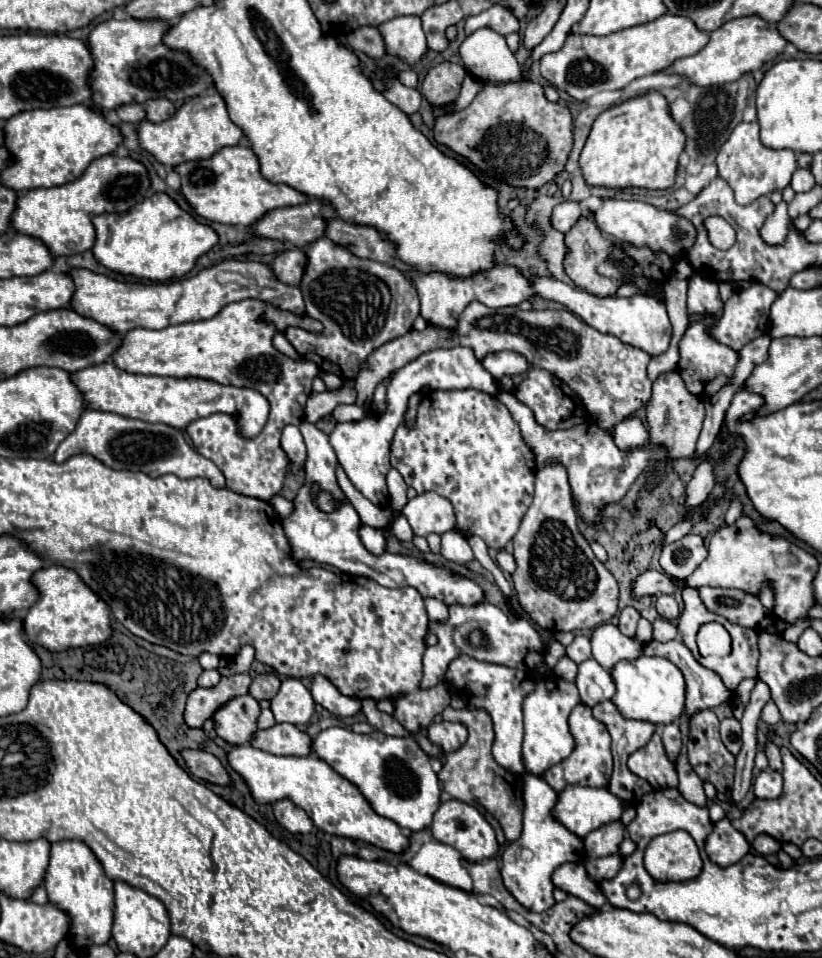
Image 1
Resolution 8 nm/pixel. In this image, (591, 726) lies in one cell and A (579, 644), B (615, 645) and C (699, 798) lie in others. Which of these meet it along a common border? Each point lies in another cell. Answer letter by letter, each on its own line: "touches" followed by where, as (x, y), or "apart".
A: apart
B: apart
C: apart

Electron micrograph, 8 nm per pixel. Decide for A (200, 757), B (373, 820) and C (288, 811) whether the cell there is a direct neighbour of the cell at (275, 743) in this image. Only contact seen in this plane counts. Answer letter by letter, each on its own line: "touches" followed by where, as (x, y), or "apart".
A: apart
B: touches (278, 754)
C: apart

